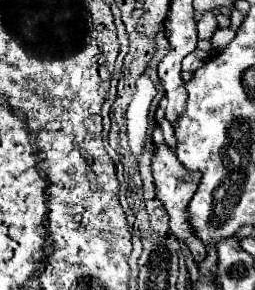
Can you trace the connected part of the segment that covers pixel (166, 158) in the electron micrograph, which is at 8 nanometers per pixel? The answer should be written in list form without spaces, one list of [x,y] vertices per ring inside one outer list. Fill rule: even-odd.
[[[166,143],[154,145],[154,153],[152,153],[152,175],[154,175],[154,185],[156,185],[156,193],[158,199],[164,203],[164,209],[170,215],[170,229],[176,237],[180,237],[188,251],[192,253],[192,257],[196,261],[200,261],[204,257],[204,245],[200,243],[200,239],[194,235],[194,231],[190,229],[188,217],[186,217],[186,205],[192,199],[194,191],[196,191],[196,181],[200,179],[200,173],[188,173],[188,169],[184,169],[184,165],[176,159],[176,153],[172,147],[168,147]]]

